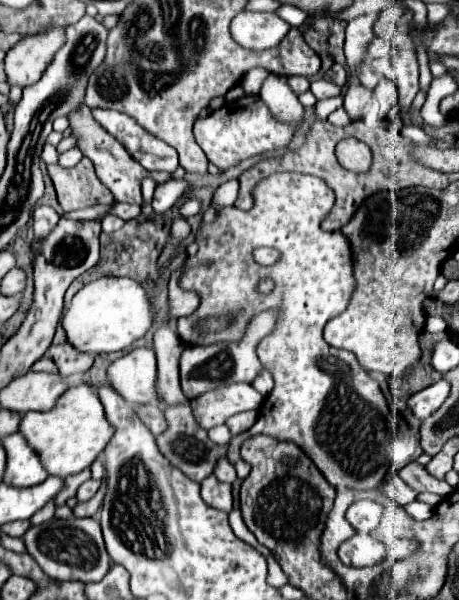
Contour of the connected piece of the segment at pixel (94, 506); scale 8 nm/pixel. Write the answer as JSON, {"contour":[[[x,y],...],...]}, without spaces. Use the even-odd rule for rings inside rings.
{"contour":[[[100,487],[100,491],[92,497],[92,499],[88,499],[88,501],[84,501],[84,503],[78,503],[72,511],[74,511],[74,515],[76,517],[96,517],[98,515],[98,511],[100,511],[100,503],[102,503],[102,495],[104,495],[104,487]]]}

